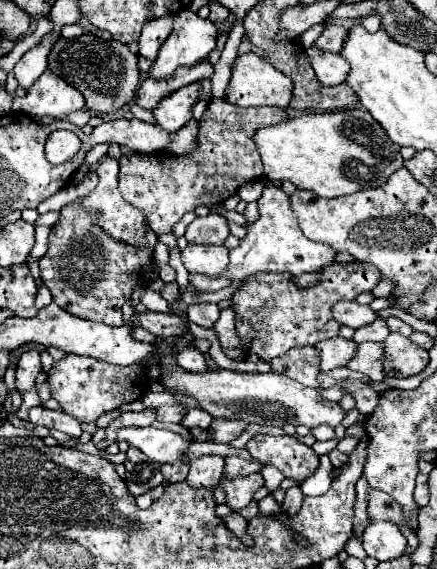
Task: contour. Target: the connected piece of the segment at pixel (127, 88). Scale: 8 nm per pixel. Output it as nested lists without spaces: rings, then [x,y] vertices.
[[[82,34],[74,40],[60,38],[48,56],[48,70],[64,78],[68,84],[72,84],[84,94],[86,110],[102,114],[118,112],[124,106],[132,104],[140,82],[138,56],[132,54],[126,44],[116,40],[102,40],[90,34]]]

